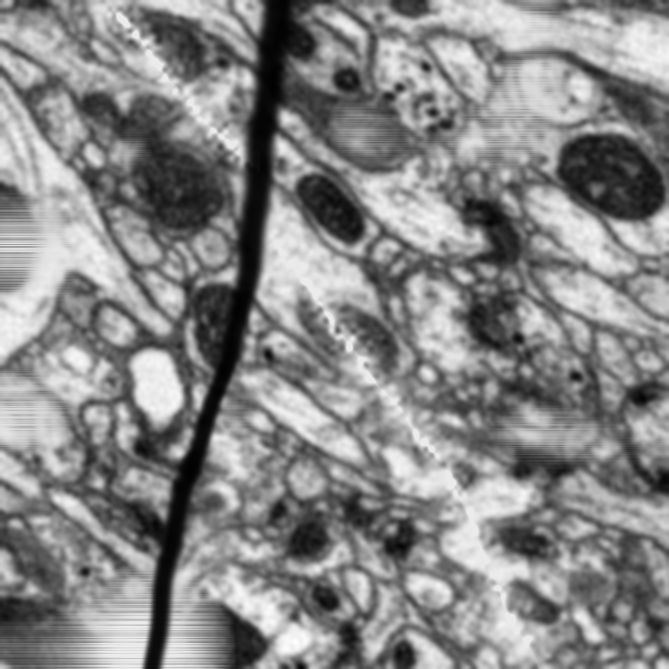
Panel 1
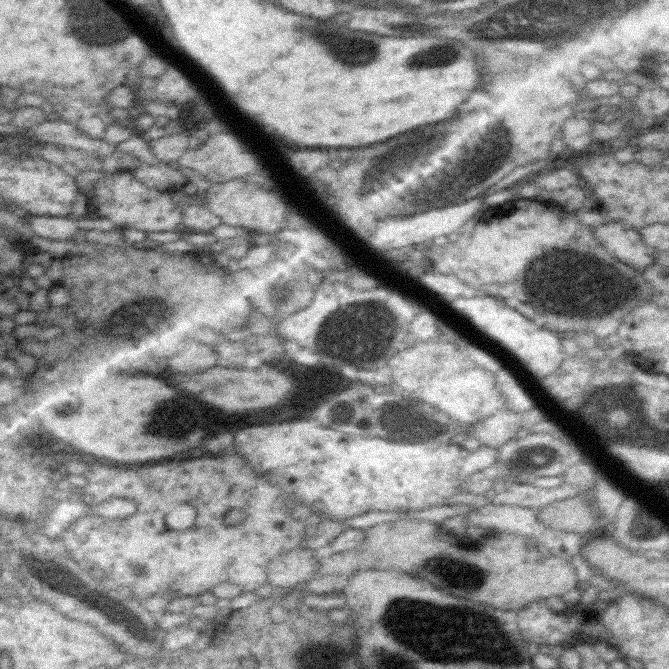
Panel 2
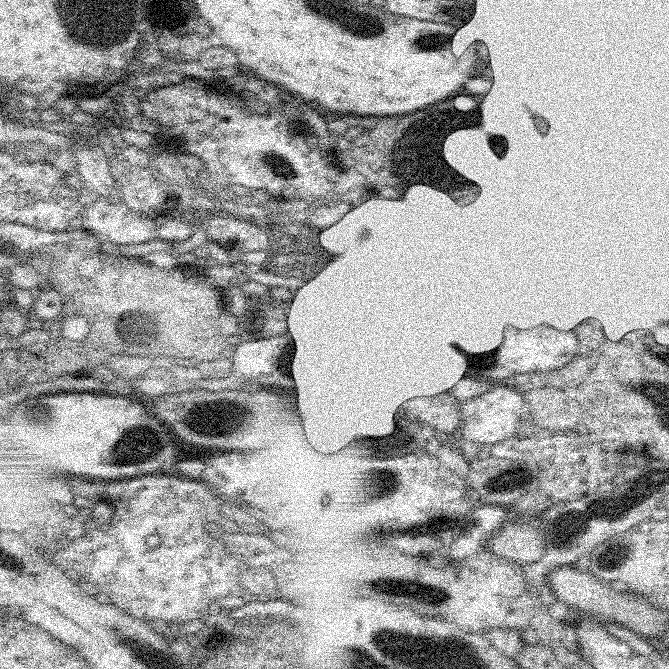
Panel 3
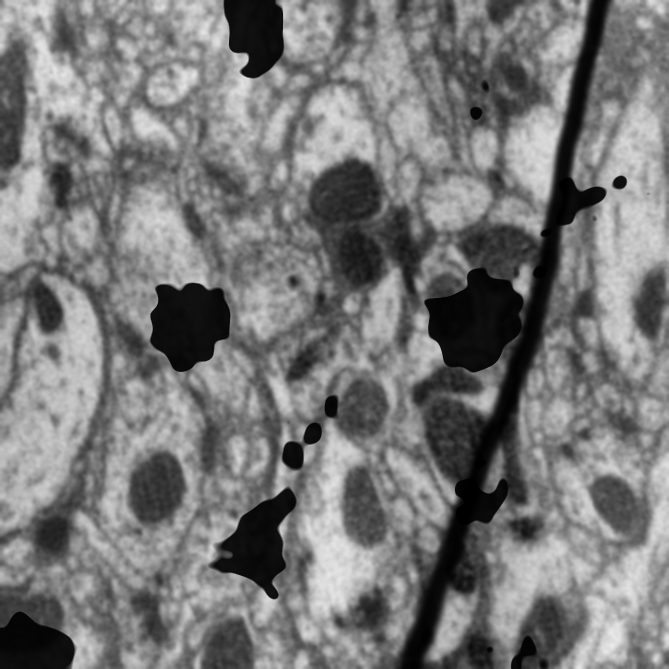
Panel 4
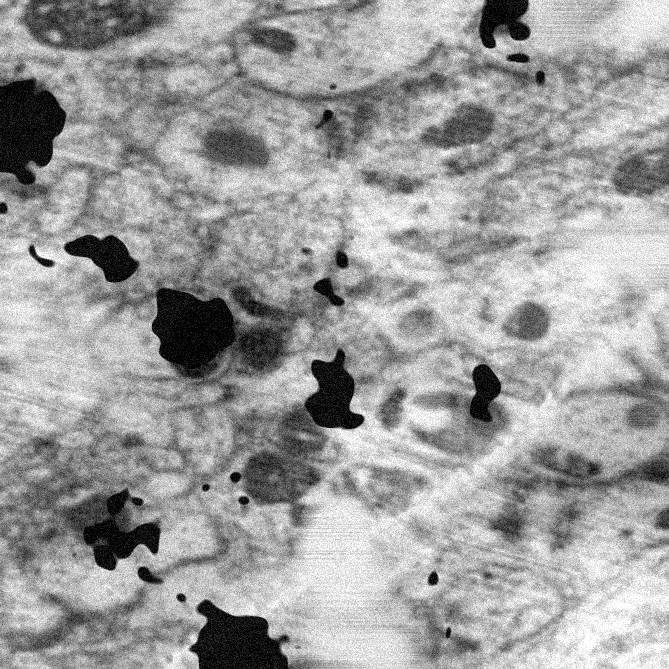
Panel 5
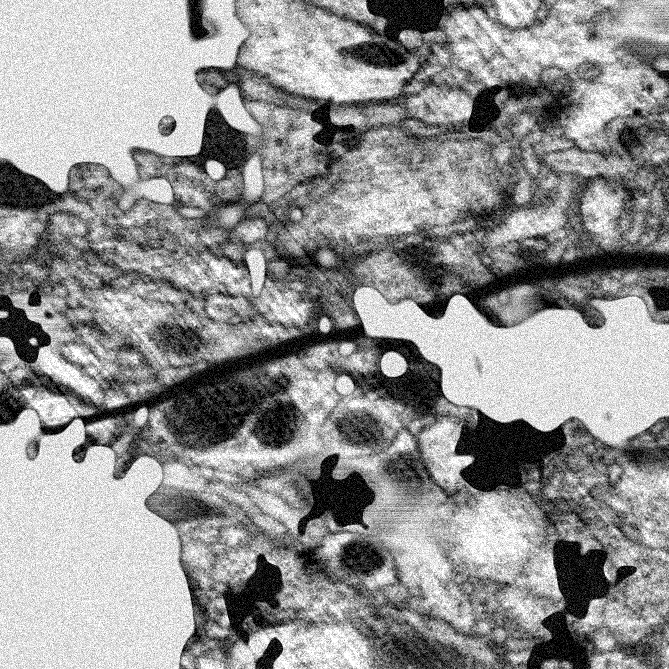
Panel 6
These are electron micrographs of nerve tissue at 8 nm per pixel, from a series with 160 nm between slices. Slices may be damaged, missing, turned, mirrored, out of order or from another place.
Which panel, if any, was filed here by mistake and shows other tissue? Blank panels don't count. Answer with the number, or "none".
1

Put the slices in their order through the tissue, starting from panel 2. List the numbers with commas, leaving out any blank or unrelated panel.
2, 3, 5, 4, 6

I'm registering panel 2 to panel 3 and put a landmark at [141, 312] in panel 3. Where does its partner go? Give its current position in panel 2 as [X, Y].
[150, 300]

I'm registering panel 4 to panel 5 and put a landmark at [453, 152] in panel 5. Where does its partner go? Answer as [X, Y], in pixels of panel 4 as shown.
[182, 469]

